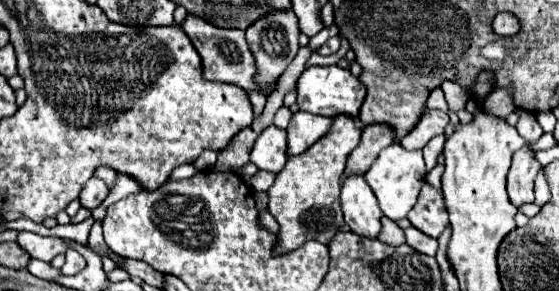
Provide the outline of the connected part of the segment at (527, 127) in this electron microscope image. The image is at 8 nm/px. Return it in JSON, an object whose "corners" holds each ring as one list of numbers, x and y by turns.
{"corners":[[515,109,515,113,519,115,519,121,515,125,515,129,519,131,519,135,525,137,529,143,537,141,543,135,543,131,541,131,539,123,535,121,535,115,531,111,521,111,521,109]]}

